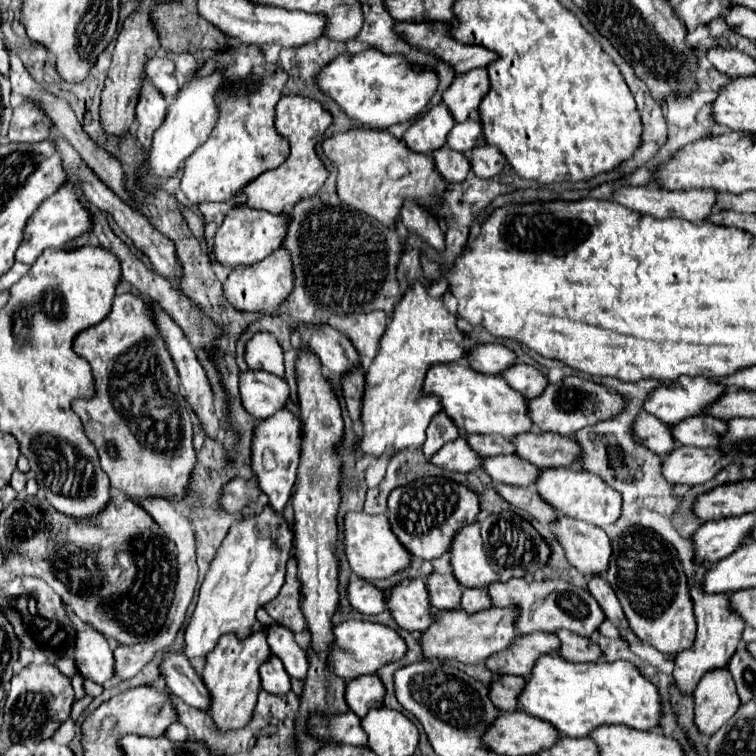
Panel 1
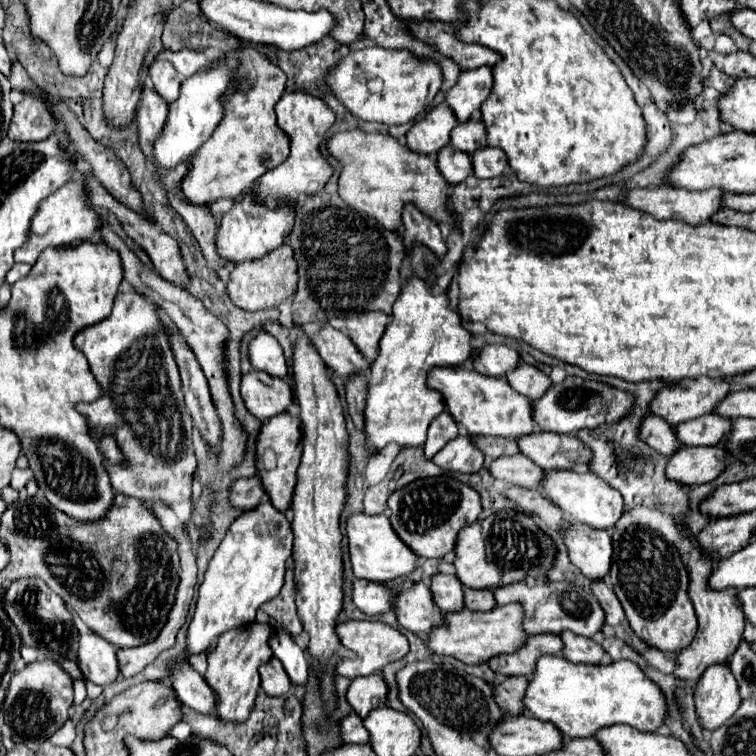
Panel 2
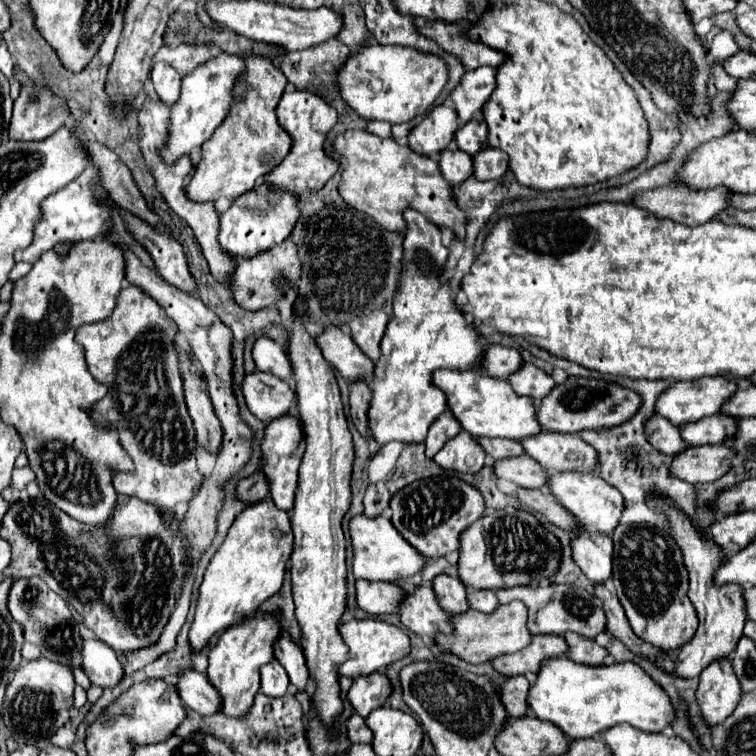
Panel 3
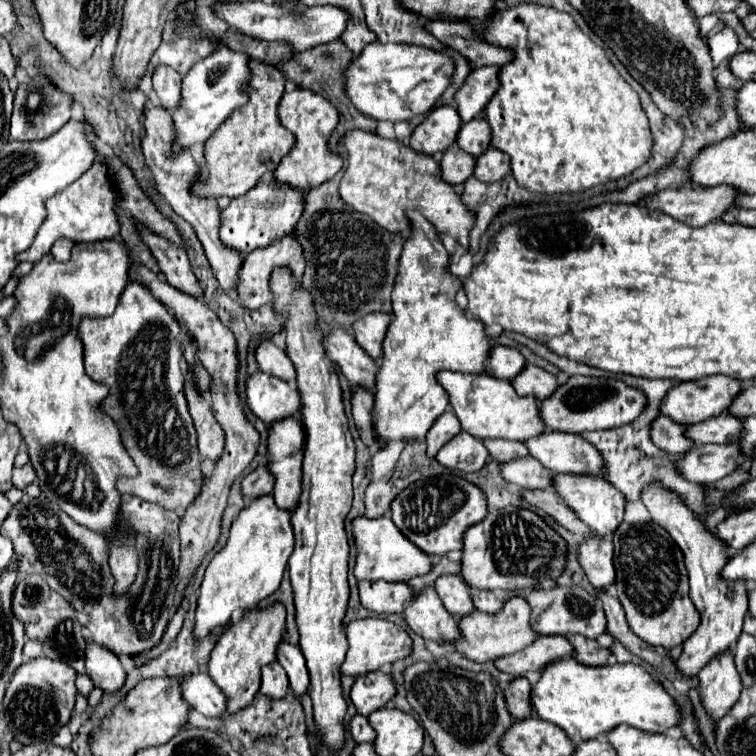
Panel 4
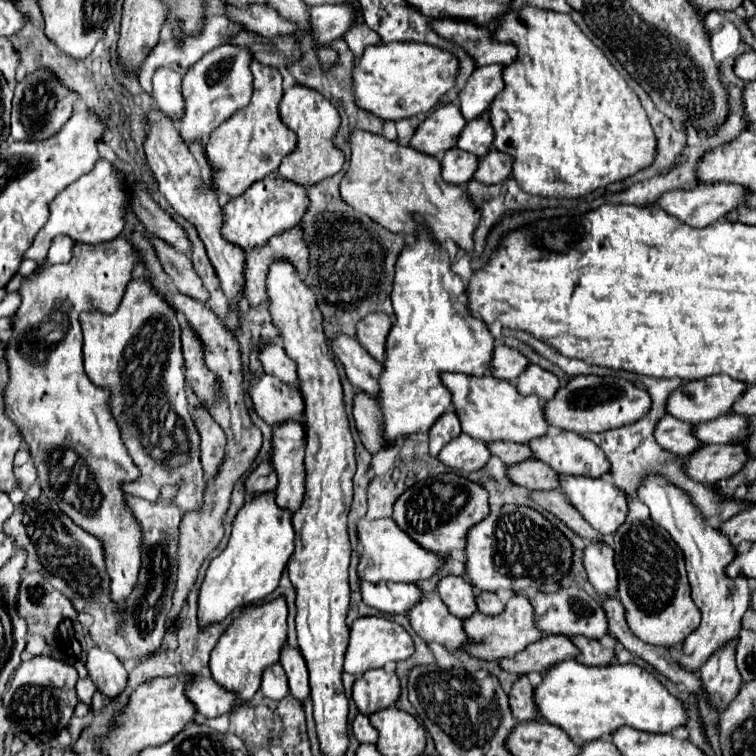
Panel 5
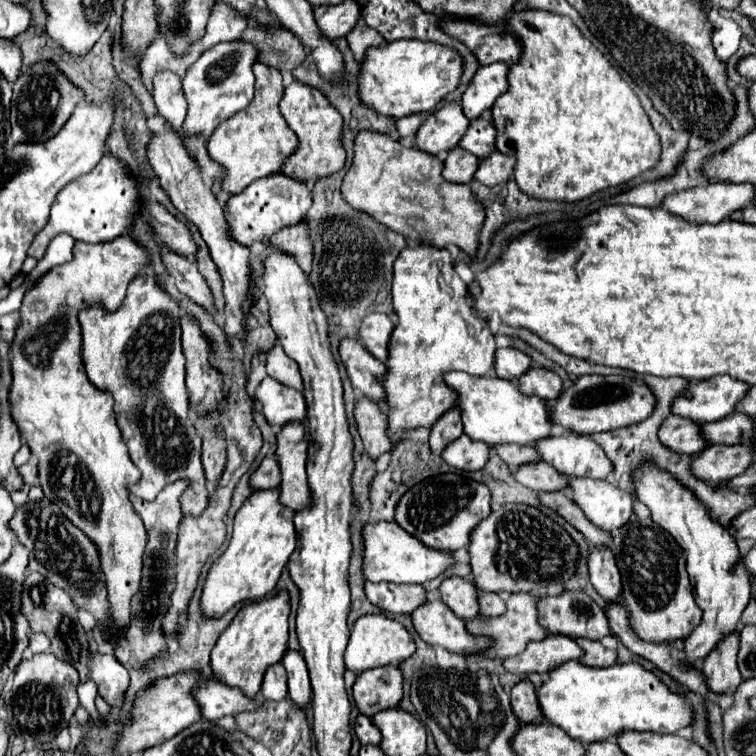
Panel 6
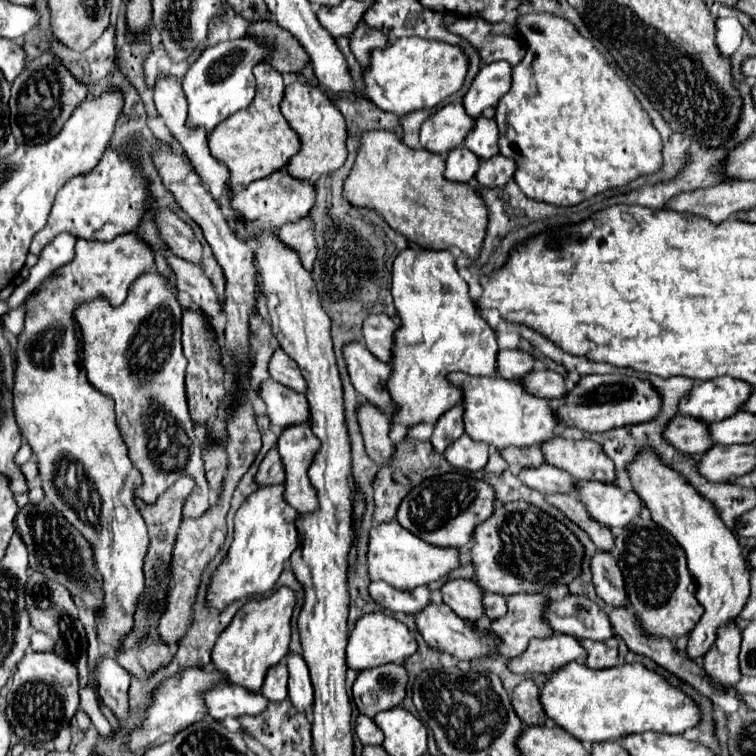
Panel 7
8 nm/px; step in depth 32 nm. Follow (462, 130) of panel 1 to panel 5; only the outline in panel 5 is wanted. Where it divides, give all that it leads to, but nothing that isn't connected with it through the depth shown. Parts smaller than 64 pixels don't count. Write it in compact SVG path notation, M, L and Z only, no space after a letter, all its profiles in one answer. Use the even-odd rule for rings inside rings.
M484 118L470 120L458 138L458 146L474 156L484 156L492 148L492 124Z

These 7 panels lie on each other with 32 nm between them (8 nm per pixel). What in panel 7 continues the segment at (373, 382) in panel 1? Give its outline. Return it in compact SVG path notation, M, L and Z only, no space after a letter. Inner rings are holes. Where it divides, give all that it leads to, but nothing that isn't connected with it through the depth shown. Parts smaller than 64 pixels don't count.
M402 250L394 260L392 296L402 318L394 342L392 376L388 380L388 392L400 406L392 422L406 426L436 422L446 410L464 400L464 392L448 380L450 372L464 372L468 376L496 374L496 334L470 298L468 284L458 274L456 258L450 250Z

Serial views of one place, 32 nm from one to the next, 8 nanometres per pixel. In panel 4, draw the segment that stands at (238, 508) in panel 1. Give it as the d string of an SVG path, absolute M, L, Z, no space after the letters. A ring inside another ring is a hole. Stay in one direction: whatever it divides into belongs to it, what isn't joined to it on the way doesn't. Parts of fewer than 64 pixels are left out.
M266 464L258 466L254 472L250 472L242 480L244 498L258 498L258 496L272 494L272 488L274 488L274 480L272 480L272 472L268 472Z

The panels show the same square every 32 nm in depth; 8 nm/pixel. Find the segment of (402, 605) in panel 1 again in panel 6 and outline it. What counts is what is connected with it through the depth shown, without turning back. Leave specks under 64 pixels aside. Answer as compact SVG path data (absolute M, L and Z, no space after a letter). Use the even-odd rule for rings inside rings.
M430 598L426 604L412 612L414 628L420 638L430 646L442 646L460 656L474 656L488 648L486 636L472 636L466 622L458 618L442 600Z

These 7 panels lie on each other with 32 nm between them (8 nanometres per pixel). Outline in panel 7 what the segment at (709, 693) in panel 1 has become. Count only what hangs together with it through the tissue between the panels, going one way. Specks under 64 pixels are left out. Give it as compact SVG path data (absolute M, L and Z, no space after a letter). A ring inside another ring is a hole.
M736 622L732 624L732 628L724 628L724 632L716 636L716 644L712 644L712 648L704 654L702 666L718 686L730 688L740 680L740 666L738 666L740 636L742 630Z

